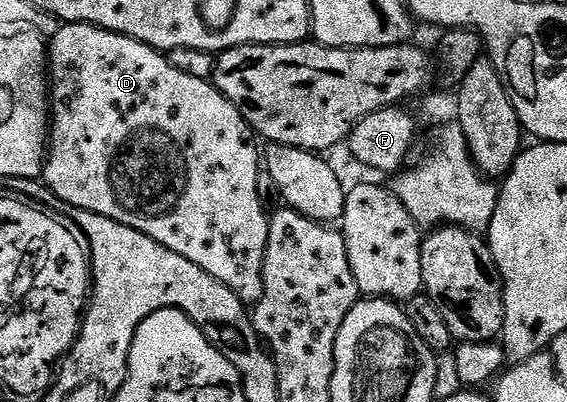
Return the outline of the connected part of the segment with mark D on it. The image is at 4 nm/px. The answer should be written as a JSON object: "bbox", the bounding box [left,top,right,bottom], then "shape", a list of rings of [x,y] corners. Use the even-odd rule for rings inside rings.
{"bbox":[44,22,270,307],"shape":[[[86,22],[65,23],[60,28],[60,32],[56,32],[56,36],[49,39],[48,74],[52,79],[48,86],[52,103],[52,121],[48,135],[44,181],[50,191],[60,196],[60,200],[76,208],[84,208],[88,212],[108,216],[108,220],[116,220],[128,228],[136,228],[144,232],[144,236],[164,244],[164,248],[204,268],[208,276],[220,280],[220,284],[228,287],[240,301],[246,303],[247,307],[257,306],[260,296],[264,296],[264,256],[268,248],[270,220],[267,211],[263,210],[260,204],[258,191],[260,142],[244,120],[242,113],[214,87],[213,81],[188,76],[188,72],[180,72],[180,68],[172,68],[169,57],[163,51],[153,50],[148,44],[135,38],[111,30],[102,30],[98,26],[89,26]]]}

